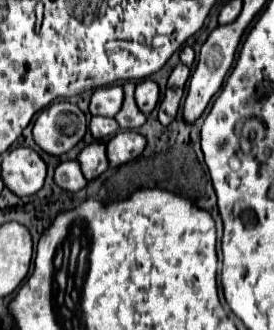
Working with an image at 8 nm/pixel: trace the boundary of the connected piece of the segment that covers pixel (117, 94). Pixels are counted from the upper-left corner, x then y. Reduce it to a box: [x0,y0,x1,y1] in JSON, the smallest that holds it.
[91,85,123,117]

